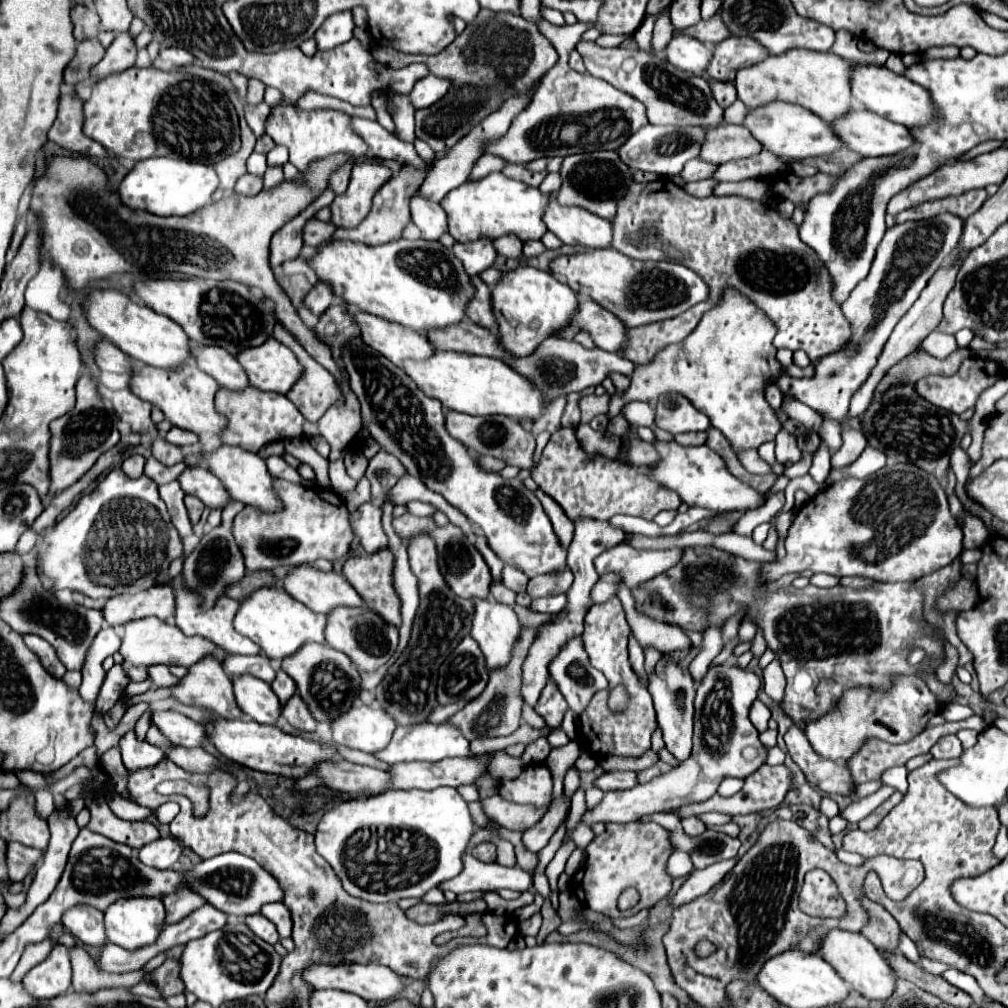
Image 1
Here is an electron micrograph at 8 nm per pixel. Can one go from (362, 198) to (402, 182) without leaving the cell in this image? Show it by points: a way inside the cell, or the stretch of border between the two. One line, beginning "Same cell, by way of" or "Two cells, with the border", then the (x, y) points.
Two cells, with the border (336, 227), (355, 228), (362, 220), (365, 220), (370, 211), (373, 197), (394, 174)

